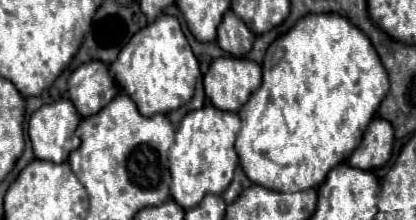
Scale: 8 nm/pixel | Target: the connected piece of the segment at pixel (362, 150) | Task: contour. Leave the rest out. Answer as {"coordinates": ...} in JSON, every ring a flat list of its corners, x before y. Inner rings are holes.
{"coordinates":[[374,117,364,133,360,147,352,153,348,163,352,163,352,167,368,167,368,169,382,167,388,163,392,155,392,143,394,143,392,123,382,117]]}

